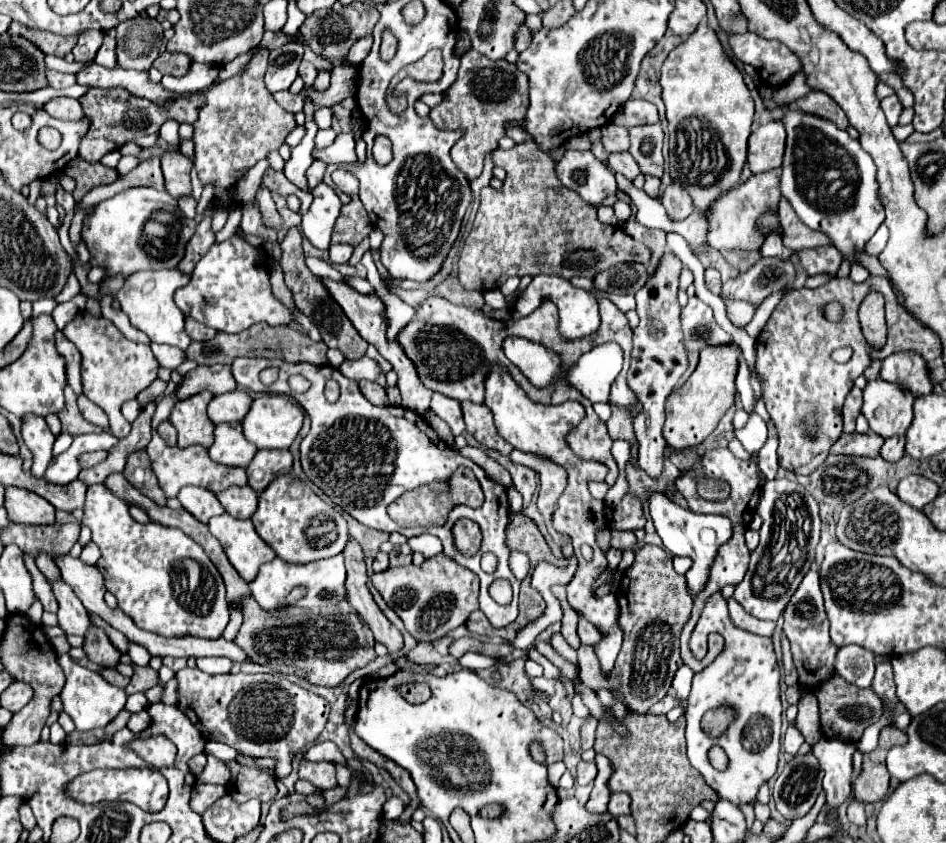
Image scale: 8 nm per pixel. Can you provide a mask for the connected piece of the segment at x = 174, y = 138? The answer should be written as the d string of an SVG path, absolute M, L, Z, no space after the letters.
M166 120L160 128L160 138L164 138L170 146L178 148L180 146L180 136L178 136L178 122L176 120Z

